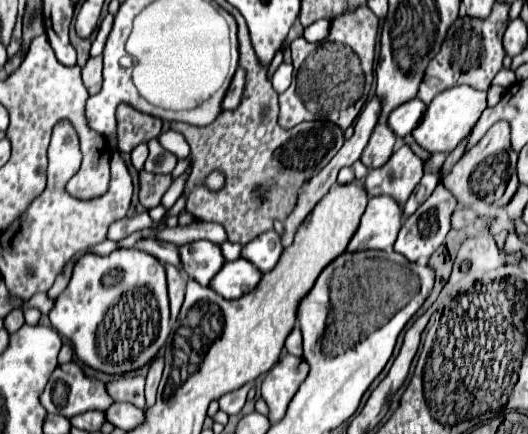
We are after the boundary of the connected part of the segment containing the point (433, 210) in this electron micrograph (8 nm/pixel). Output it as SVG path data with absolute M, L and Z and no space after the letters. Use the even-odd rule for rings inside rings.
M438 184L436 190L432 192L432 196L410 216L410 220L406 220L402 224L398 240L394 244L394 250L404 254L412 262L428 260L432 256L432 252L444 242L444 238L450 230L450 214L454 208L456 208L456 198L442 184Z

